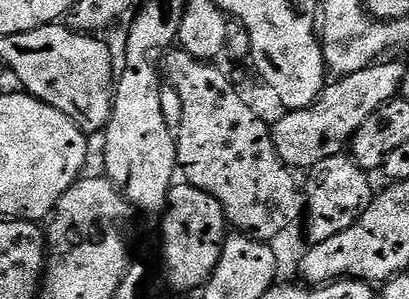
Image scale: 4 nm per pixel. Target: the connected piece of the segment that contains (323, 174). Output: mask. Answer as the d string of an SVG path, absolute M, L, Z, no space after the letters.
M344 153L323 160L315 167L315 174L318 174L317 187L310 198L308 195L303 210L303 223L309 229L310 243L331 240L331 236L339 236L339 232L351 228L375 197L375 189L369 183L370 175Z

